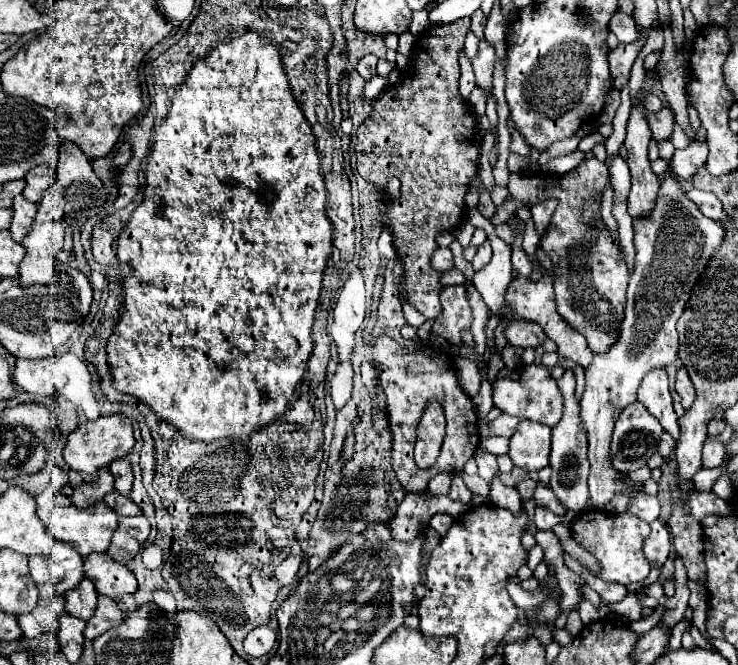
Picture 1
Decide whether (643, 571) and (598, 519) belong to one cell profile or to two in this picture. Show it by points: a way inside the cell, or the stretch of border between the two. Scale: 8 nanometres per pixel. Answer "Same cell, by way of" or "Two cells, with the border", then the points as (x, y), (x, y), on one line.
Same cell, by way of (627, 568)

